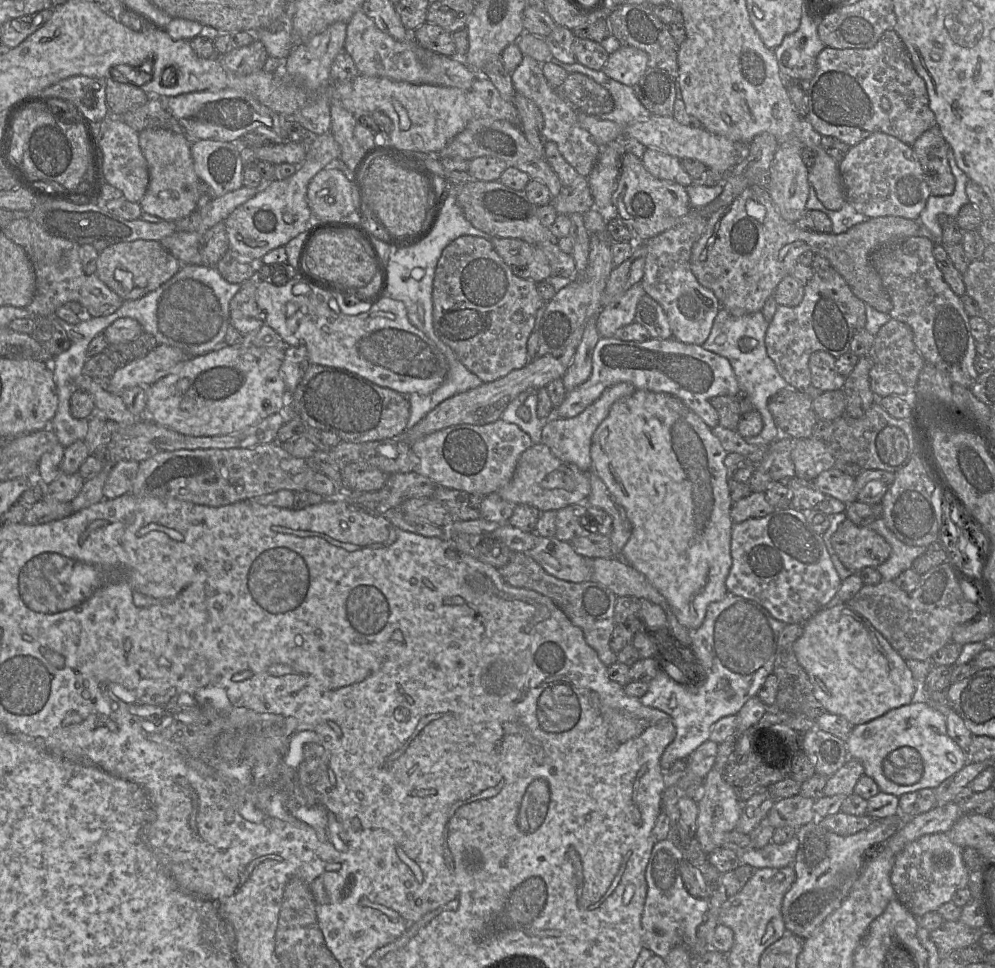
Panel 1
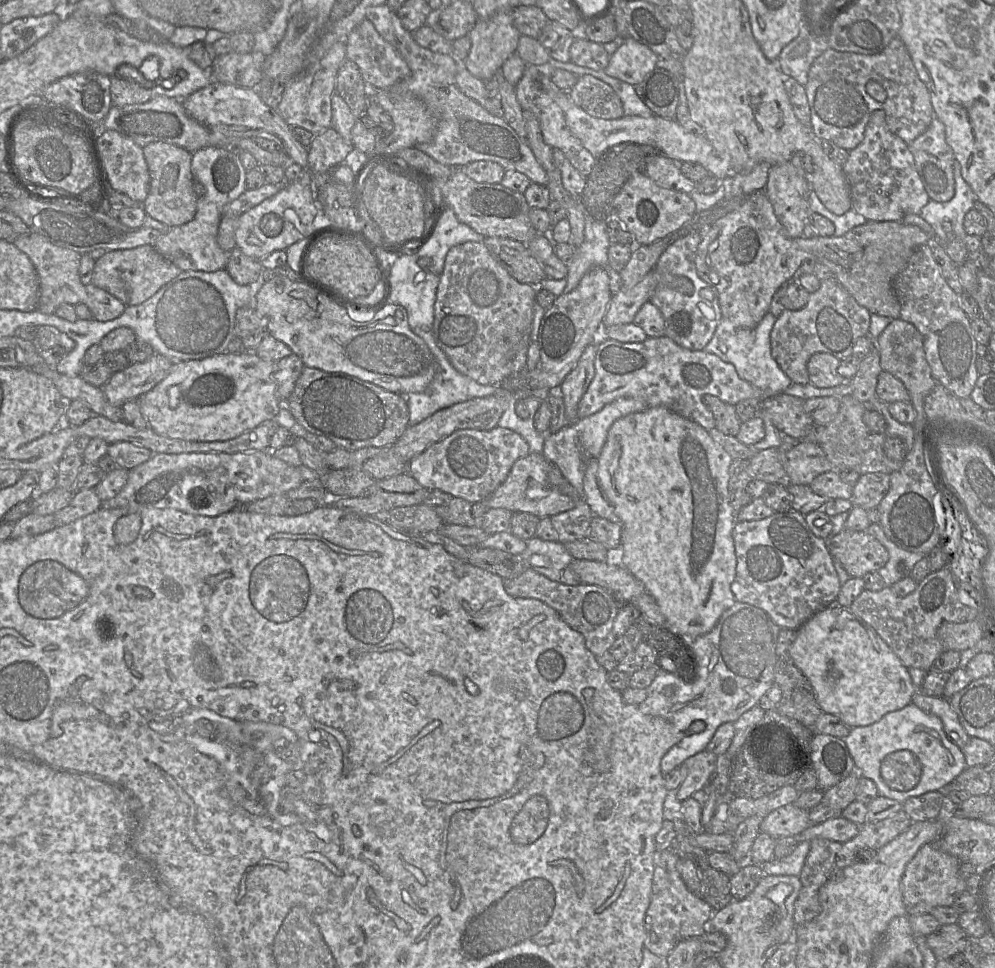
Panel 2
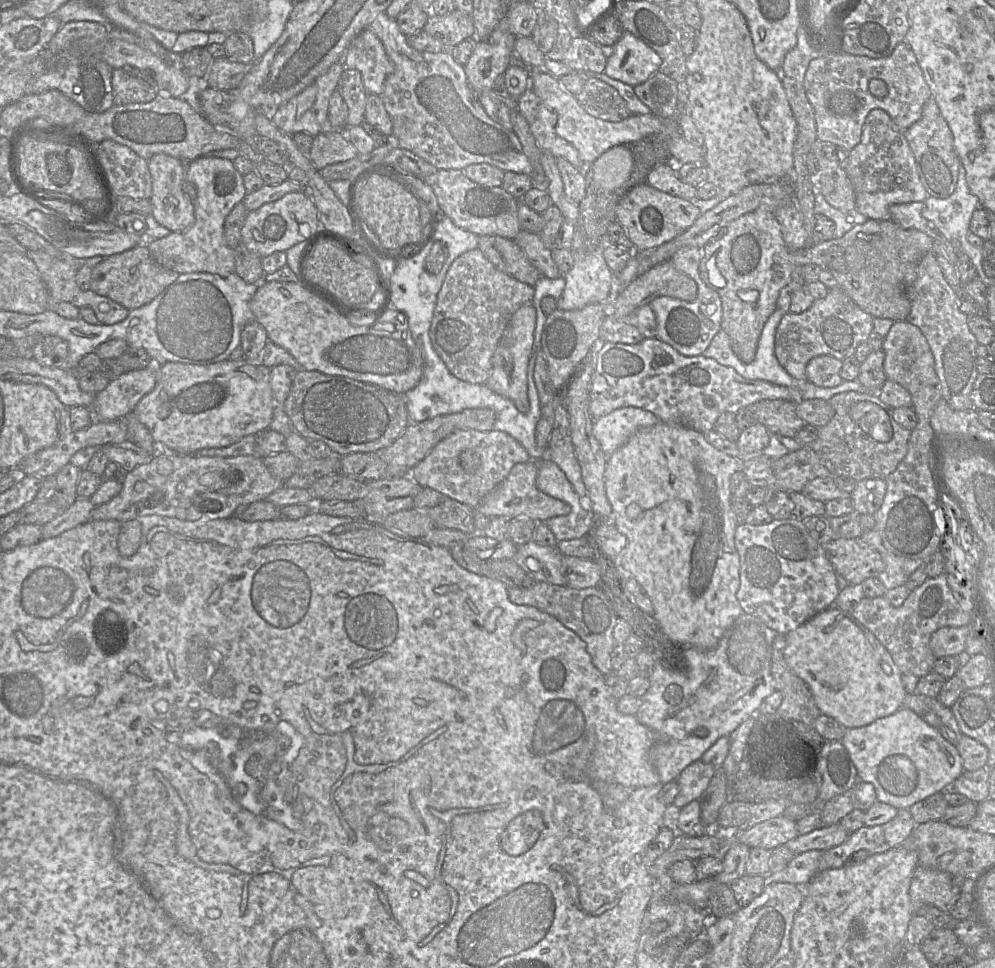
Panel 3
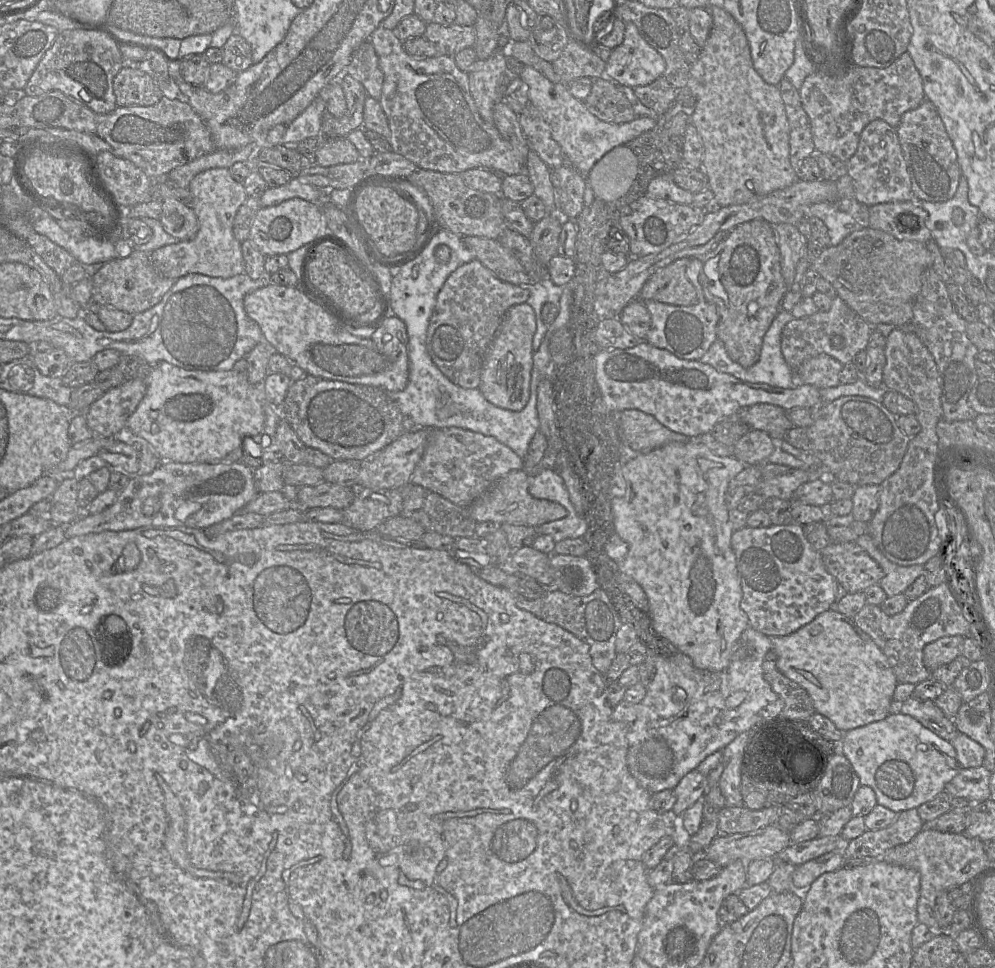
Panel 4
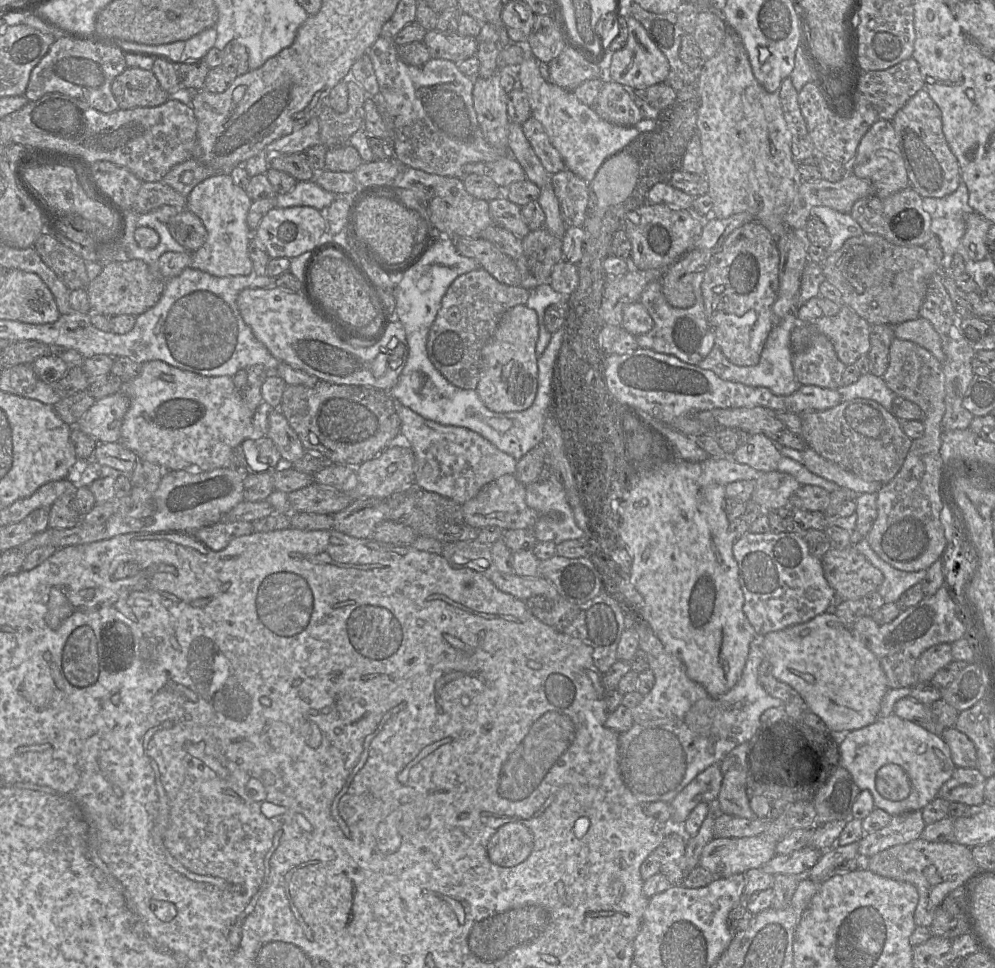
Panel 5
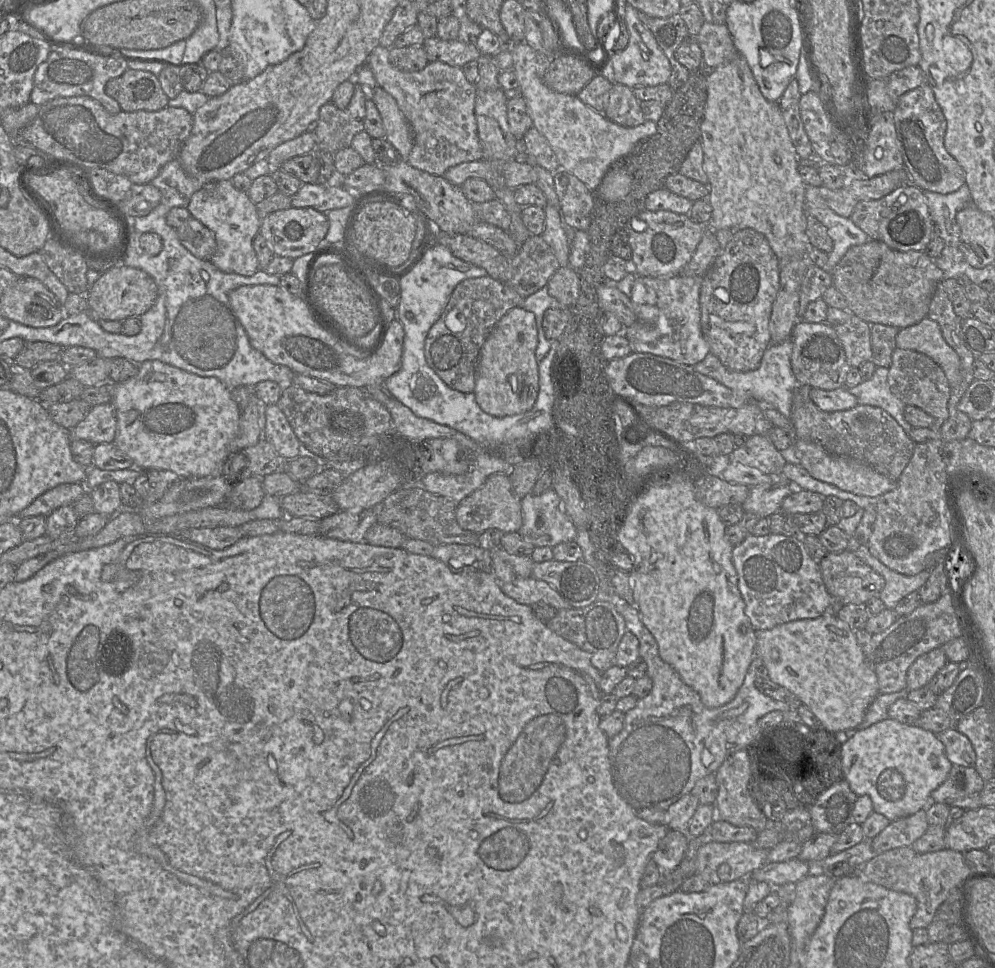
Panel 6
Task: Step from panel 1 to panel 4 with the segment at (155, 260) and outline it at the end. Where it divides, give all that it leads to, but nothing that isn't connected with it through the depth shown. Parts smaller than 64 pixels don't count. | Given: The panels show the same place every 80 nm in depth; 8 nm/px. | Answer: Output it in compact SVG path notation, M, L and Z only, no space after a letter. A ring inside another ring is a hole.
M135 250L127 257L114 258L105 262L94 274L92 302L96 305L137 314L159 303L175 281L175 279L164 277L156 270L151 263L150 255Z

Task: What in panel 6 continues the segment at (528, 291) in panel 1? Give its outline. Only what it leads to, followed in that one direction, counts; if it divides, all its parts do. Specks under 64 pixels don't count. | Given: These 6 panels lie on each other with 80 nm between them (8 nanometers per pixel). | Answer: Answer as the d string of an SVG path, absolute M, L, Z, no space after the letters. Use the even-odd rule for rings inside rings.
M489 275L465 279L458 283L425 339L424 353L428 365L450 388L462 393L472 393L477 358L482 345L493 326L509 310L521 307L523 300L507 284Z

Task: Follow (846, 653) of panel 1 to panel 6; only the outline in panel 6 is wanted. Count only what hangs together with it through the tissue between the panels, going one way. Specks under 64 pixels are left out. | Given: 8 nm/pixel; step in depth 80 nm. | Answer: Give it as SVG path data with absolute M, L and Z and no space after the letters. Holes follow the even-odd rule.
M821 615L815 619L800 619L783 623L769 630L757 630L755 631L755 635L755 656L761 659L762 664L766 667L769 677L773 682L785 687L795 696L797 696L801 703L810 709L810 711L816 716L821 727L829 732L834 734L850 734L851 732L856 731L855 729L863 721L868 707L879 694L879 688L877 676L868 664L861 648L857 643L855 631L853 631L845 622L839 620L835 616Z

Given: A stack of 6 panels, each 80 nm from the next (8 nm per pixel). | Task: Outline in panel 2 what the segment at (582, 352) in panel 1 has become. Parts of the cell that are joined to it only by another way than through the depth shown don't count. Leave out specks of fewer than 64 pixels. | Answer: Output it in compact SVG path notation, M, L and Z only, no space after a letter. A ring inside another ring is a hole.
M589 344L561 384L567 424L579 420L578 404L593 380L595 353L596 344Z

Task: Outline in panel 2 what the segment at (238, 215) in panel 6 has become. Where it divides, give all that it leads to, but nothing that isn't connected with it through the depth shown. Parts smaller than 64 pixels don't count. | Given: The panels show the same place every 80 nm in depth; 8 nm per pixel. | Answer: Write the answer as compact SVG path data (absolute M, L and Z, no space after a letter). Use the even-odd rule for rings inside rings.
M210 146L192 153L191 171L194 180L204 185L206 191L198 199L194 218L180 226L169 229L155 243L155 249L182 271L198 270L214 272L225 269L230 251L224 251L217 242L223 208L237 199L245 190L246 170L238 155L224 147Z

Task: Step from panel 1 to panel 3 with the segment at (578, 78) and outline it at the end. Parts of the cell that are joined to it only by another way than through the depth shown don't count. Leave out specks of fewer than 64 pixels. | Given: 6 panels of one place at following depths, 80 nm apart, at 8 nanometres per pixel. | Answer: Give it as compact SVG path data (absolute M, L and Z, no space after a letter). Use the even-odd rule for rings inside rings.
M597 78L587 79L576 99L588 114L605 121L620 122L632 115L618 91Z

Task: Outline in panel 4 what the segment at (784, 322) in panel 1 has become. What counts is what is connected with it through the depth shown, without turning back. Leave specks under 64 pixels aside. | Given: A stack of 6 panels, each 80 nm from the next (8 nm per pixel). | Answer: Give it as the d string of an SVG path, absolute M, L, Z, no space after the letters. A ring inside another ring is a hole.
M836 296L832 299L828 311L818 311L808 317L795 318L785 325L781 336L781 352L794 372L805 361L820 354L827 354L845 365L852 362L858 352L866 350L872 329L870 324Z

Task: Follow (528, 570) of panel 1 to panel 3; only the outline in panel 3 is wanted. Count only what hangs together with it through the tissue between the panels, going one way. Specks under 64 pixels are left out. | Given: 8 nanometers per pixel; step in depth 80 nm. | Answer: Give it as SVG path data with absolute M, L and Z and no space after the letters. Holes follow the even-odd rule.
M534 581L530 587L508 587L509 600L516 605L532 606L556 618L586 643L593 665L605 676L613 672L611 653L616 645L613 631L618 617L613 605L599 587L574 589Z

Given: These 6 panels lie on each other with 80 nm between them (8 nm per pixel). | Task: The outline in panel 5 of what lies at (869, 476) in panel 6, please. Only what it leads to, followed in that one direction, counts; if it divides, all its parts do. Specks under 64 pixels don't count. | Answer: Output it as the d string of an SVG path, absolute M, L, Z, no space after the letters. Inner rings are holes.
M812 448L801 451L803 465L813 474L836 483L841 488L847 488L858 494L877 493L882 487L878 482L868 482L855 474L843 469L839 465L826 460Z

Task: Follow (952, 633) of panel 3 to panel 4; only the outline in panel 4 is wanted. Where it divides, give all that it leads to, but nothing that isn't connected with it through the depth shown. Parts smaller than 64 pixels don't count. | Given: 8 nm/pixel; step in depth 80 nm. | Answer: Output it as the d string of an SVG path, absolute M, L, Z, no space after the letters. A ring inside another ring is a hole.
M946 636L927 644L923 649L923 664L929 672L952 662L962 654L963 636Z

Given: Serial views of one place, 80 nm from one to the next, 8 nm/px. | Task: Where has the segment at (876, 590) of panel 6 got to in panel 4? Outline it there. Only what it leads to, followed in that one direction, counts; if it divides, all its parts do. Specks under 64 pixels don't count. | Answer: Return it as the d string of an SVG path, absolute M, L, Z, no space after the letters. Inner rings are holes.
M856 542L830 543L820 551L824 566L848 594L878 585L883 570Z

